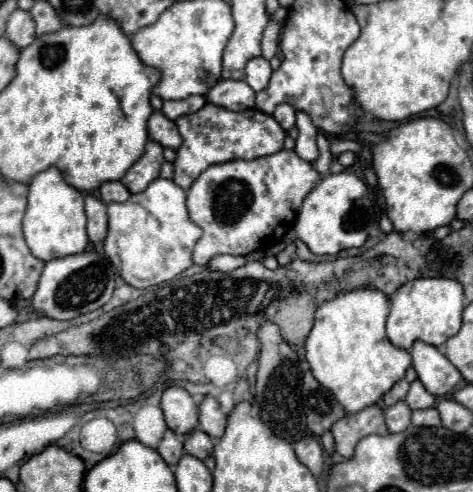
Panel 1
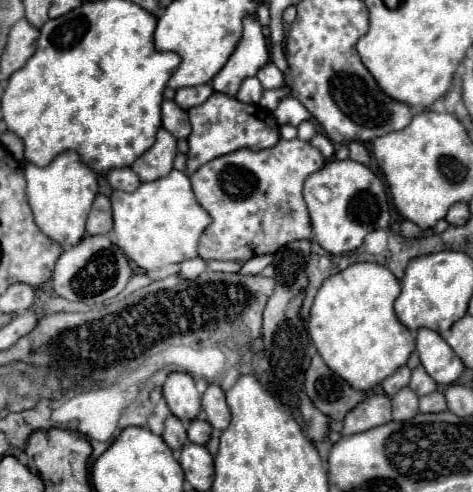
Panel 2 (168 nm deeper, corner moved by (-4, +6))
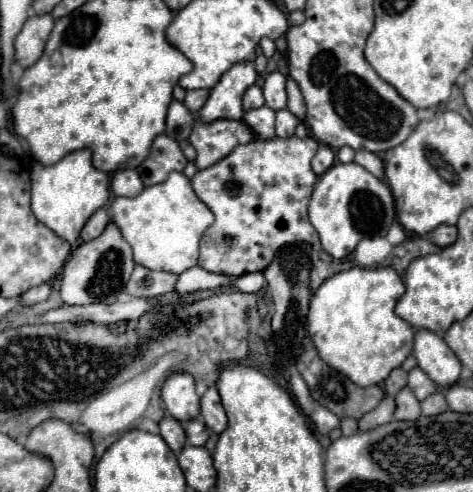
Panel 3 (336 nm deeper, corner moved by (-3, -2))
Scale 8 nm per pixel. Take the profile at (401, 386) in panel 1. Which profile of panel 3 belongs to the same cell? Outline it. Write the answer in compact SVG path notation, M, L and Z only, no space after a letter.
M395 368L395 370L389 374L389 378L383 382L383 386L385 386L387 396L395 398L395 396L399 394L399 390L407 386L407 372L405 372L403 368Z

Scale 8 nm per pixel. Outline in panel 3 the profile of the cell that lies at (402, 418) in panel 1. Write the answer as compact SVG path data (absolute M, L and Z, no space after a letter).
M403 388L399 396L395 398L395 420L417 420L421 416L421 404L415 400L413 392L409 388Z

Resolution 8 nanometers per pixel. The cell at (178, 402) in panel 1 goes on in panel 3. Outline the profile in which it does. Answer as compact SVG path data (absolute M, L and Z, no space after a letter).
M171 374L161 390L165 410L179 422L189 422L199 416L199 396L195 392L195 380L191 374Z

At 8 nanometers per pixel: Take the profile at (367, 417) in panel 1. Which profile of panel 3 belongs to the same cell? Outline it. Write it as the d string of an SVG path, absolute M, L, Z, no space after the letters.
M385 396L375 410L371 410L359 418L359 432L375 430L383 424L389 424L393 418L393 412L395 412L395 400L391 396Z

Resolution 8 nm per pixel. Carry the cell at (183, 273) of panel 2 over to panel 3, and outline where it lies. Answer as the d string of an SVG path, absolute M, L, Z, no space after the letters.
M135 266L131 280L127 282L127 292L141 298L155 298L161 294L175 292L179 276L171 272L155 272L143 266Z

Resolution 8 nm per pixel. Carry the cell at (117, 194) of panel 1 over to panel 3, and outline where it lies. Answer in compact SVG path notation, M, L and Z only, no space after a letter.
M121 170L111 178L111 192L115 196L137 196L143 192L143 182L137 170Z

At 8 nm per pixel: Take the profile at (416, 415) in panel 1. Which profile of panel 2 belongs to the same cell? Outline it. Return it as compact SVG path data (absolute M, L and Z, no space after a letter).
M438 390L420 398L420 412L444 412L444 410L446 410L446 400L444 394Z

